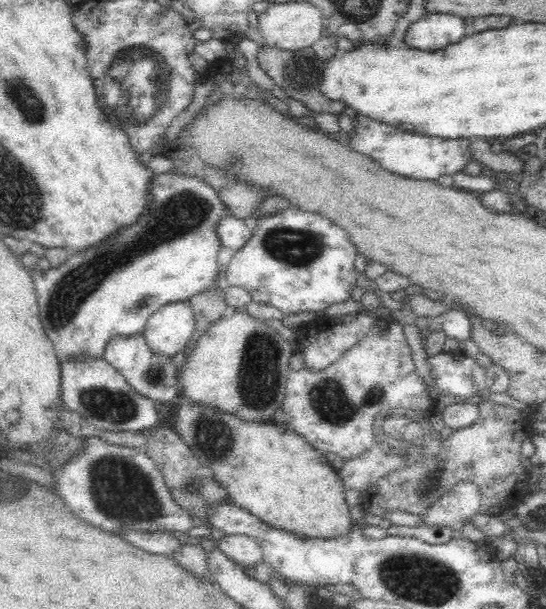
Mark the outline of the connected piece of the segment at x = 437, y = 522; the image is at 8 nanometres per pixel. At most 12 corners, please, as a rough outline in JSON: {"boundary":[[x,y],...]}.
{"boundary":[[473,480],[449,488],[423,514],[425,528],[455,528],[479,514]]}

